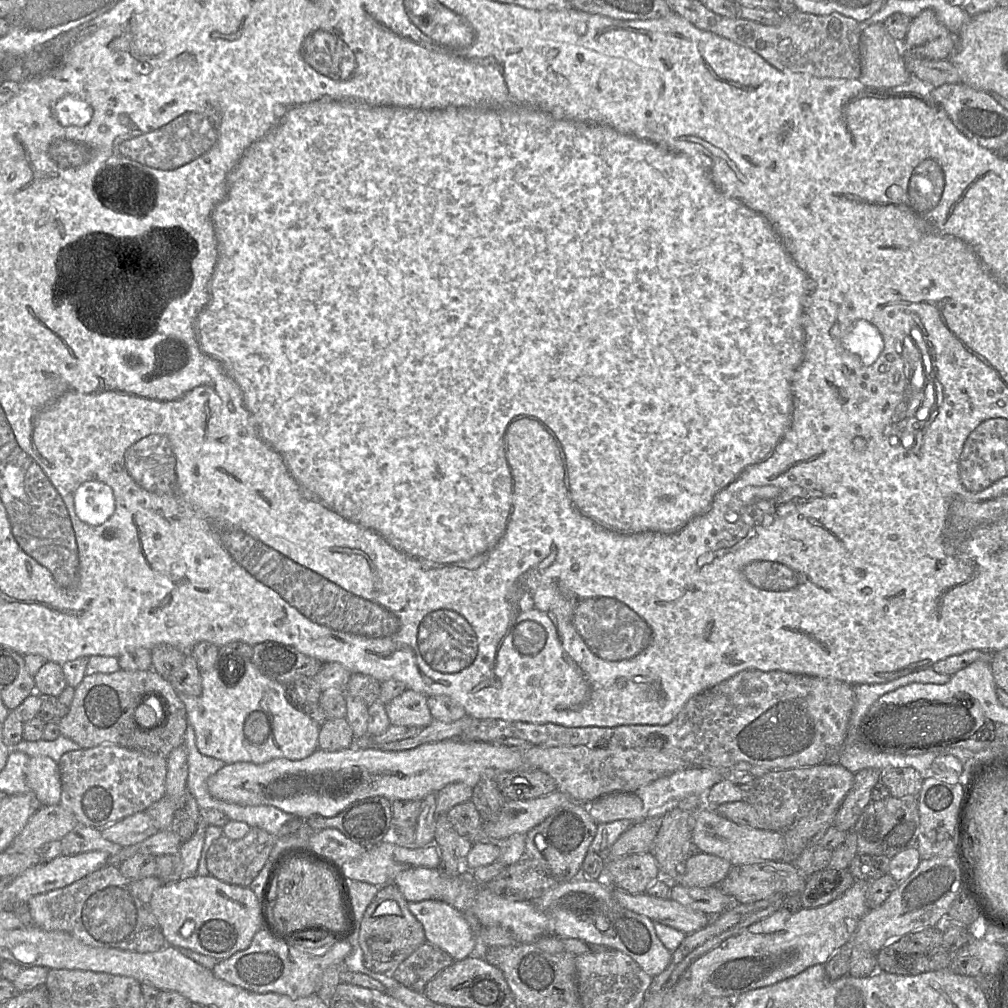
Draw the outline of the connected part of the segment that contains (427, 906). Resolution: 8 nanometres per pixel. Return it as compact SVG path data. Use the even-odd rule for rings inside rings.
M440 900L408 902L408 909L422 924L426 941L446 951L454 961L468 957L477 938L464 915Z

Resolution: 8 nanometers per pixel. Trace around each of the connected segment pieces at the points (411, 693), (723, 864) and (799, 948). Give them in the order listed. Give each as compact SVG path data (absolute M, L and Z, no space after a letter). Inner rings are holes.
M411 689L385 704L391 725L426 727L432 721L427 696Z
M694 851L684 863L684 871L677 876L677 882L673 884L679 884L688 887L709 887L713 885L719 885L721 881L727 876L733 865L726 859L713 854L707 854L701 851Z
M856 879L845 893L827 905L817 908L801 908L797 911L780 909L748 926L695 960L678 980L674 991L694 998L702 995L736 998L747 991L770 986L793 977L811 966L825 965L837 950L851 942L860 921L868 912L867 892L870 884L869 880Z

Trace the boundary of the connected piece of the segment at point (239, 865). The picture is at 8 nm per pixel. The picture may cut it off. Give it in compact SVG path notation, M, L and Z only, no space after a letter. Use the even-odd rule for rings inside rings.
M251 827L241 839L232 840L223 834L208 849L206 866L209 875L228 884L249 886L266 864L273 848L273 836L267 831Z

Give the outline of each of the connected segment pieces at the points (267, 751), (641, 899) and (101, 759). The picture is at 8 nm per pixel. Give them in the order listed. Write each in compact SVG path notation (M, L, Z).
M232 659L224 661L216 669L200 671L202 693L189 696L177 693L186 710L187 723L195 732L196 745L203 755L214 757L225 764L251 762L262 764L276 758L301 760L318 748L320 726L304 712L293 707L286 699L285 686L264 675L251 660L243 665Z
M612 888L612 895L624 908L680 930L686 935L705 928L712 920L706 913L691 909L671 898L659 899L646 893L630 894L619 888Z
M111 744L70 751L62 755L58 764L61 778L60 805L69 810L78 824L102 829L133 814L145 811L165 796L166 757L143 753Z

